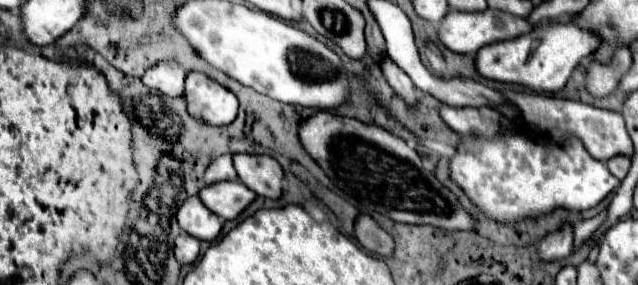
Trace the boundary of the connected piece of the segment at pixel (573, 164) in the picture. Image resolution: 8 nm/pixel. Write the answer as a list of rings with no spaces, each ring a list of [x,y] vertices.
[[[526,133],[502,137],[502,141],[474,141],[472,137],[462,137],[458,153],[450,161],[450,171],[452,179],[466,191],[472,203],[502,223],[544,215],[554,207],[584,211],[598,205],[620,185],[608,171],[608,165],[590,157],[580,141],[556,145],[544,139],[532,139]]]

